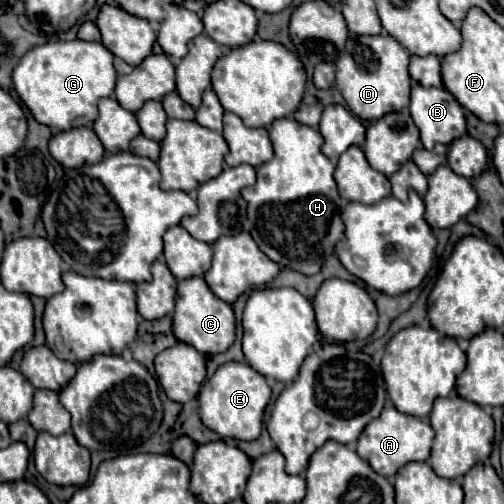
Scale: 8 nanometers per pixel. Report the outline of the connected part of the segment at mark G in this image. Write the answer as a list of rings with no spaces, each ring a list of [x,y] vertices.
[[[48,42],[28,50],[12,72],[14,88],[36,122],[58,130],[92,126],[98,118],[98,100],[114,94],[114,56],[102,42]]]

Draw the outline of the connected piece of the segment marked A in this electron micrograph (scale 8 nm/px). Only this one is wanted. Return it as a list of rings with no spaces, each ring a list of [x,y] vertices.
[[[394,406],[384,408],[378,418],[374,418],[358,438],[358,456],[368,460],[370,466],[384,478],[396,476],[396,472],[408,462],[424,462],[430,456],[434,440],[434,430],[426,420],[398,412]]]

